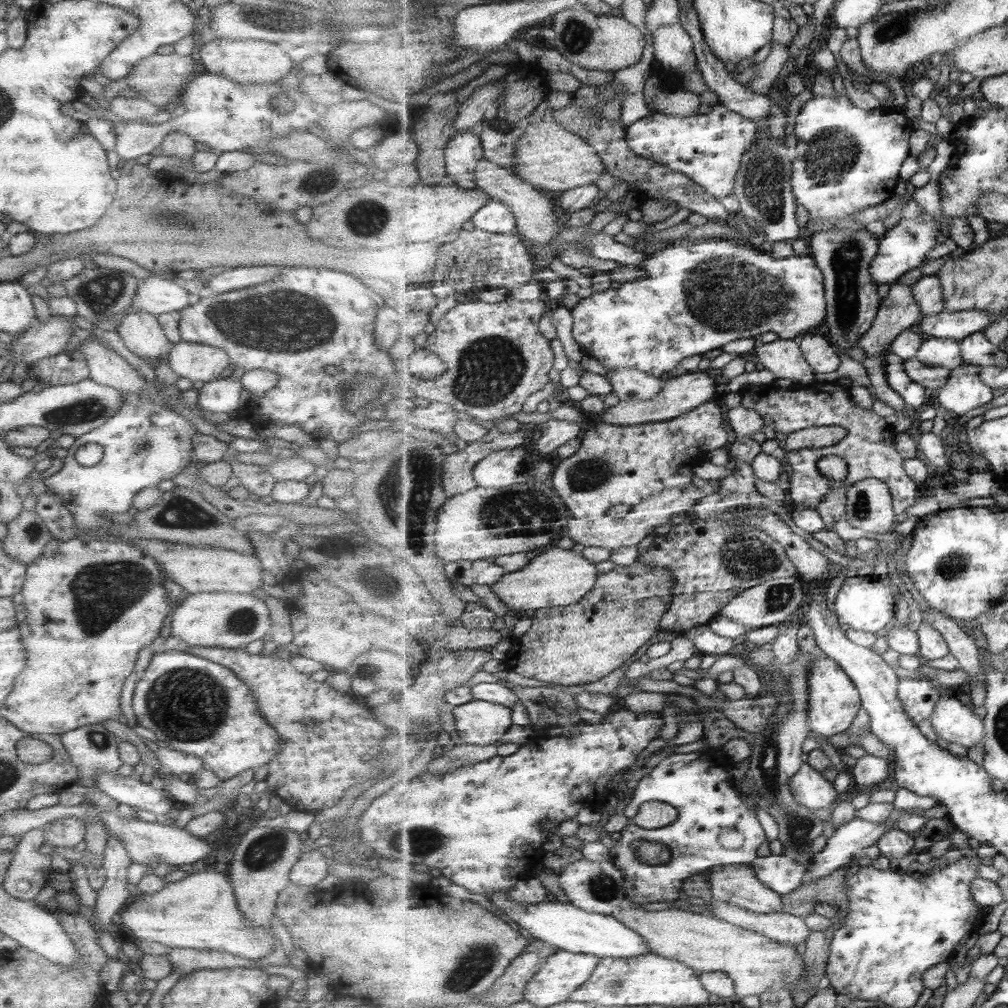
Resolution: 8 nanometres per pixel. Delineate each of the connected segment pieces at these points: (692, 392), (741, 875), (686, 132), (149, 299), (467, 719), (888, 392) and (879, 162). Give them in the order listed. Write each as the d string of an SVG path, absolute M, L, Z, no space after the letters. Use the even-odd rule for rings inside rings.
M703 371L688 372L671 377L664 381L663 390L653 398L643 400L637 397L619 401L615 406L606 408L606 412L599 416L599 423L609 423L617 426L636 426L642 423L667 422L670 419L688 414L690 410L704 405L713 398L717 390L717 380Z
M751 865L716 866L707 873L711 896L717 902L735 904L761 914L783 913L783 895L761 882Z
M717 102L706 114L681 116L651 113L647 118L626 127L626 137L637 155L651 158L671 170L686 174L703 186L712 197L717 197L728 212L738 212L741 203L734 191L735 177L745 152L754 143L758 129L758 124L750 118Z
M149 276L139 282L141 284L135 290L135 296L127 309L129 311L141 311L157 318L166 313L175 315L192 302L180 283L158 276Z
M481 699L454 707L453 716L460 739L479 746L499 742L513 726L511 707Z
M898 281L890 286L888 297L882 300L873 327L859 340L859 347L866 354L864 367L867 369L868 378L871 380L872 391L877 398L884 400L887 404L893 405L897 409L897 415L908 414L910 406L889 384L886 377L887 365L885 365L885 356L887 356L887 352L889 352L890 346L893 344L895 338L897 338L897 335L903 334L907 329L915 328L923 316L917 300L913 296L913 287L899 284Z
M845 93L826 97L815 95L808 100L795 118L794 134L798 138L795 149L798 154L792 162L792 189L799 204L809 212L809 220L833 219L837 222L889 200L895 194L897 182L901 180L899 170L911 156L909 143L914 130L904 112L885 104L865 110L855 106Z

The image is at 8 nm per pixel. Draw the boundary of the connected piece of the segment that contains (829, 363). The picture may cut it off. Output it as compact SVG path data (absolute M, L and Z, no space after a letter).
M810 332L799 340L805 359L815 373L835 372L841 366L841 356L828 337Z

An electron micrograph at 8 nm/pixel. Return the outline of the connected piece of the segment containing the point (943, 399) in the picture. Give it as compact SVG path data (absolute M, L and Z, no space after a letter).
M964 363L952 370L950 379L937 396L946 412L960 417L995 398L994 389L987 386L980 377L981 369L979 365Z

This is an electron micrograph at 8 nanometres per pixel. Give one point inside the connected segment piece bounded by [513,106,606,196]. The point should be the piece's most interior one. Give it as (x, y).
(548, 156)

